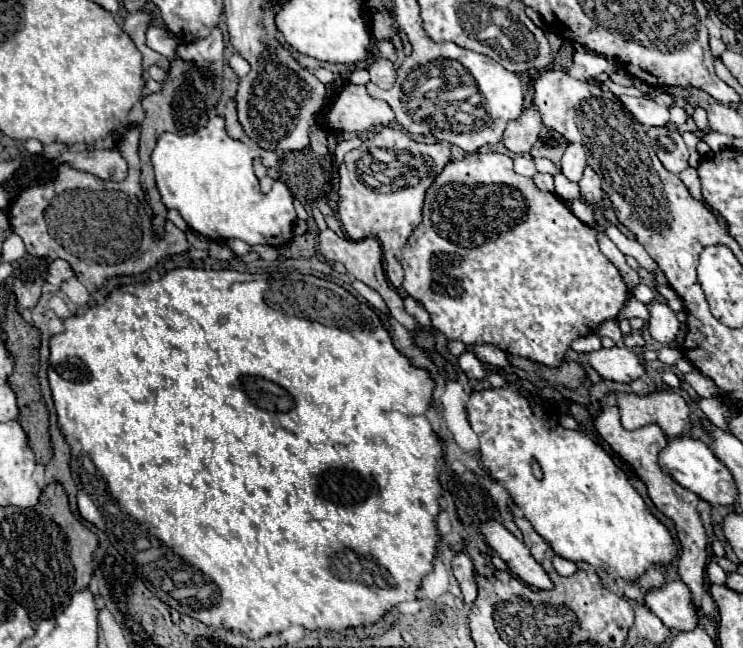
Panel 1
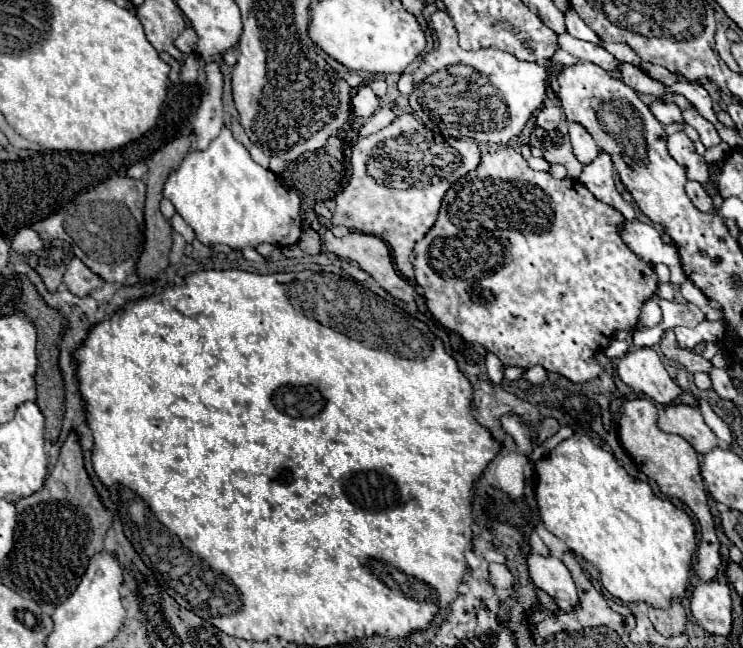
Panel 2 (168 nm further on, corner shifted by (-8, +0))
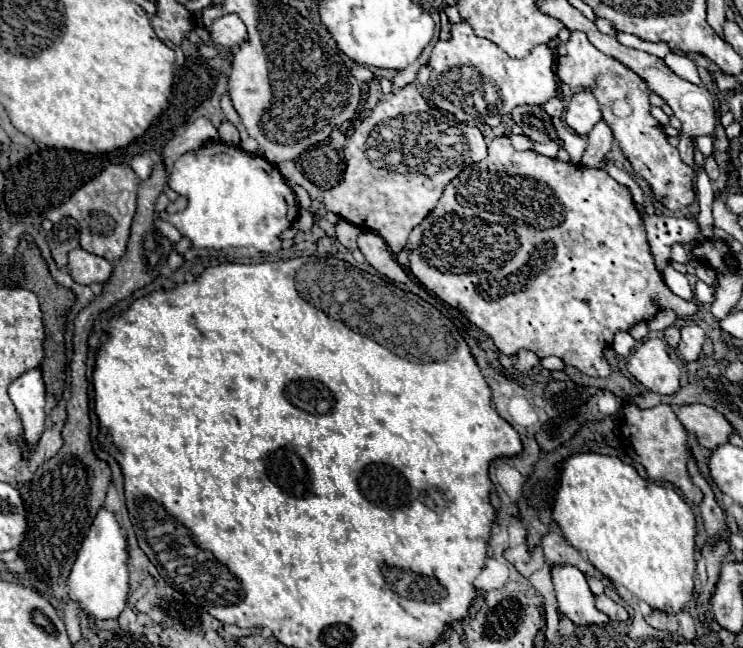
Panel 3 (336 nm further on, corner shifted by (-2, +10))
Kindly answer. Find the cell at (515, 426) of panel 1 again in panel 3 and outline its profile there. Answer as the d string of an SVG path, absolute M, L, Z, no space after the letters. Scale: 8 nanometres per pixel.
M578 452L560 462L560 482L552 508L554 522L574 548L588 554L588 560L612 580L614 586L626 588L638 600L668 614L680 612L694 592L694 536L696 520L690 506L674 488L640 478L634 466L616 456L598 452Z

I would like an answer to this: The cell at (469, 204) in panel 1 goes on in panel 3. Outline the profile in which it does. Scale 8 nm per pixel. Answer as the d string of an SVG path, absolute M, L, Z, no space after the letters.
M500 136L494 138L490 142L488 148L488 156L486 160L478 162L478 164L470 164L466 166L446 188L442 198L438 200L436 208L428 214L426 222L422 222L418 228L412 230L406 248L410 252L414 252L416 256L408 256L410 260L410 270L412 274L418 278L418 282L434 292L440 300L444 300L448 306L458 308L474 326L478 326L480 330L484 330L496 344L496 348L506 354L506 356L514 356L520 348L526 348L530 352L534 352L538 358L546 358L546 356L556 356L562 358L566 366L574 366L578 368L582 374L586 376L598 376L598 378L606 378L610 374L610 364L604 360L602 350L608 348L612 344L614 332L616 330L628 330L632 324L636 322L646 322L650 318L656 316L658 306L654 306L650 302L652 296L662 298L662 308L672 308L678 318L686 318L688 314L694 314L698 310L696 304L686 302L678 296L674 296L668 286L662 282L656 266L654 266L654 258L650 254L648 242L646 242L646 230L644 230L644 222L638 214L638 210L634 208L634 200L630 196L630 192L620 186L616 180L612 180L606 170L590 170L590 168L582 168L570 162L560 162L556 158L546 158L540 156L532 150L526 152L518 152L512 148L510 138L508 136Z

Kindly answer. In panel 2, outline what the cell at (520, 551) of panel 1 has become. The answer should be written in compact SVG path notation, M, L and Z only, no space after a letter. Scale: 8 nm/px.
M528 554L528 570L536 588L552 596L552 600L558 604L560 610L570 612L572 608L578 606L576 584L560 558L554 556L544 558L540 554Z

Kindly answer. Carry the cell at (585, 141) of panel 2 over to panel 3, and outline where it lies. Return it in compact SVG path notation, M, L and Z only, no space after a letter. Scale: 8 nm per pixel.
M588 90L578 92L570 98L564 112L564 120L578 136L588 136L588 132L602 120L600 106Z

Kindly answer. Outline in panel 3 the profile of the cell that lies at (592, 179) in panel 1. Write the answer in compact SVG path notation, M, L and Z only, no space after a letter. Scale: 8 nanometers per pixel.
M602 120L594 126L594 130L588 134L588 148L582 154L582 166L584 168L604 168L606 156L612 148L612 132L608 128L608 124L604 124Z

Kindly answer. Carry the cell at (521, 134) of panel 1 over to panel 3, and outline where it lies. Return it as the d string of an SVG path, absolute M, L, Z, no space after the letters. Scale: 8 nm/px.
M550 98L542 108L544 108L552 118L560 118L562 112L564 112L564 104L562 104L560 98Z

